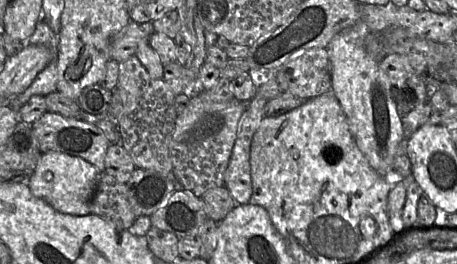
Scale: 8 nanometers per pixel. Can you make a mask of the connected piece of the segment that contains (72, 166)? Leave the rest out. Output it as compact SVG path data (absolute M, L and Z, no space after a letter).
M49 151L40 159L26 179L32 194L48 202L55 210L70 215L90 214L90 202L101 173L91 163L67 153Z

